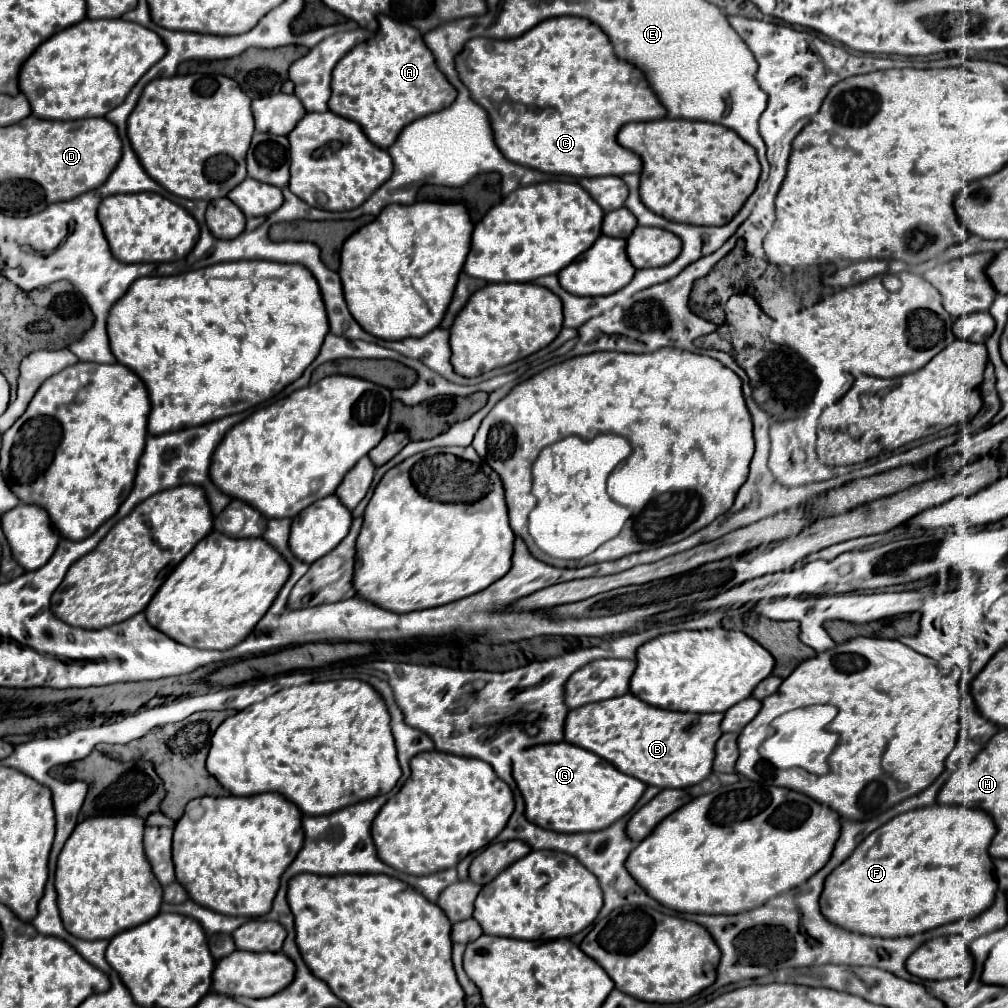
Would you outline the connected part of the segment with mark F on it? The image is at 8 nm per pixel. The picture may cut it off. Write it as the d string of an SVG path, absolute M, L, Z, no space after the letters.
M931 804L903 812L871 832L855 852L827 876L819 902L821 912L829 922L849 932L883 938L913 936L961 918L975 918L991 906L997 892L993 858L989 856L989 844L995 832L997 826L989 814L965 806Z

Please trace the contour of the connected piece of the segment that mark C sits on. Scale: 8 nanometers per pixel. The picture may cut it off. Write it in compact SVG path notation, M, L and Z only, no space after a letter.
M557 16L557 18L543 20L541 24L537 24L535 28L531 28L529 32L525 32L523 36L511 38L511 40L471 38L465 44L463 52L455 58L455 64L457 64L457 72L459 72L461 82L471 92L471 98L487 110L487 114L491 118L495 142L497 142L499 150L503 152L503 156L507 160L515 162L515 164L521 164L521 166L527 166L527 168L533 168L533 170L541 170L541 172L549 172L549 174L569 174L569 176L575 176L575 178L583 178L583 176L609 176L609 174L611 176L623 176L623 174L629 174L629 172L639 174L641 172L641 158L635 152L631 152L631 150L627 150L627 148L623 148L623 146L617 144L617 132L627 122L635 122L635 120L657 120L657 118L663 118L667 114L667 110L663 108L663 104L657 100L657 96L655 96L655 92L653 92L647 76L635 64L625 62L619 56L615 56L613 46L611 46L611 40L607 38L607 34L597 24L593 24L591 20L579 18L579 16Z

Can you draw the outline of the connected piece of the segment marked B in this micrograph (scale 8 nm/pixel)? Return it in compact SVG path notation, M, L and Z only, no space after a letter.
M623 694L575 708L565 718L565 742L611 762L623 774L657 788L689 788L711 774L723 714L683 714L659 710L637 696Z

